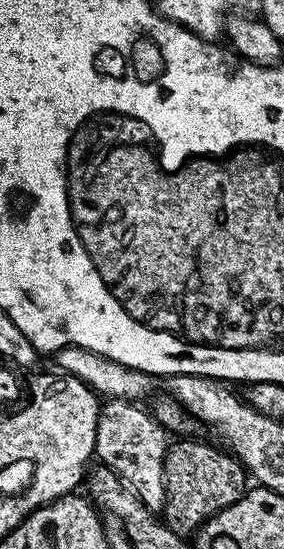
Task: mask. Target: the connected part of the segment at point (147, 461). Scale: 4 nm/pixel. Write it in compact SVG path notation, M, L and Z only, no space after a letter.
M108 399L100 406L100 418L96 428L95 456L99 464L111 469L123 479L125 485L151 511L164 507L166 483L164 482L164 460L170 444L169 434L151 412L139 409L139 404L130 401Z

